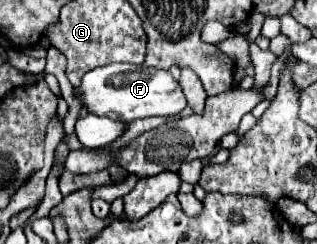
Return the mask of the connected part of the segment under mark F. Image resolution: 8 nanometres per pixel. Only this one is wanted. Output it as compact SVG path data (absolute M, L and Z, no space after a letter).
M107 64L89 70L81 78L77 100L91 114L119 120L125 124L135 118L177 114L187 106L179 82L175 82L169 72L147 66L135 66L135 64Z

